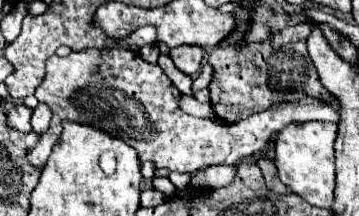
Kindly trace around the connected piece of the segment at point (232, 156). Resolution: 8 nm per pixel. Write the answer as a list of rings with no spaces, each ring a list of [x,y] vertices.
[[[120,46],[108,50],[80,50],[72,52],[66,58],[52,56],[46,62],[46,76],[36,98],[52,108],[52,122],[48,132],[42,134],[40,142],[28,152],[32,166],[44,166],[52,146],[58,142],[62,132],[62,122],[84,122],[94,128],[100,128],[138,152],[140,162],[152,160],[156,168],[176,170],[194,174],[208,166],[218,164],[236,164],[260,154],[270,138],[278,134],[284,126],[292,122],[324,120],[340,122],[340,114],[326,102],[318,98],[302,98],[298,102],[282,102],[264,112],[252,114],[246,120],[240,120],[230,126],[216,124],[208,118],[194,118],[180,110],[178,88],[168,80],[158,64],[148,64],[140,54],[124,50]]]

